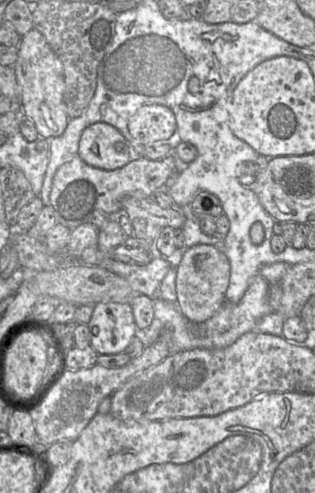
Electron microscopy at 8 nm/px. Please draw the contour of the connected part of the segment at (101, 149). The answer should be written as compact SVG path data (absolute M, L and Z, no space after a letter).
M104 122L92 124L84 129L79 141L78 156L86 164L102 170L119 169L141 157L133 154L126 138L117 128Z

